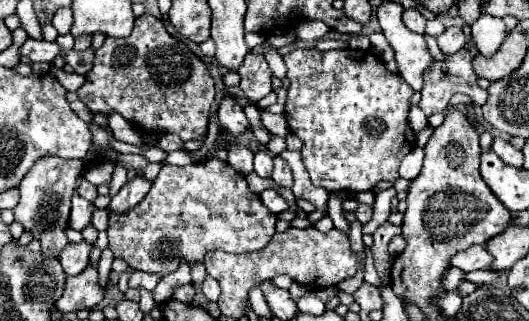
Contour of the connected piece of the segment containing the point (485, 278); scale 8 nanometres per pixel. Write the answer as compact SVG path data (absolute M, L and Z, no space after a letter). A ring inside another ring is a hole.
M478 270L478 272L466 272L466 274L464 274L464 280L474 282L474 284L492 284L498 276L500 276L500 272L492 272L492 270Z

